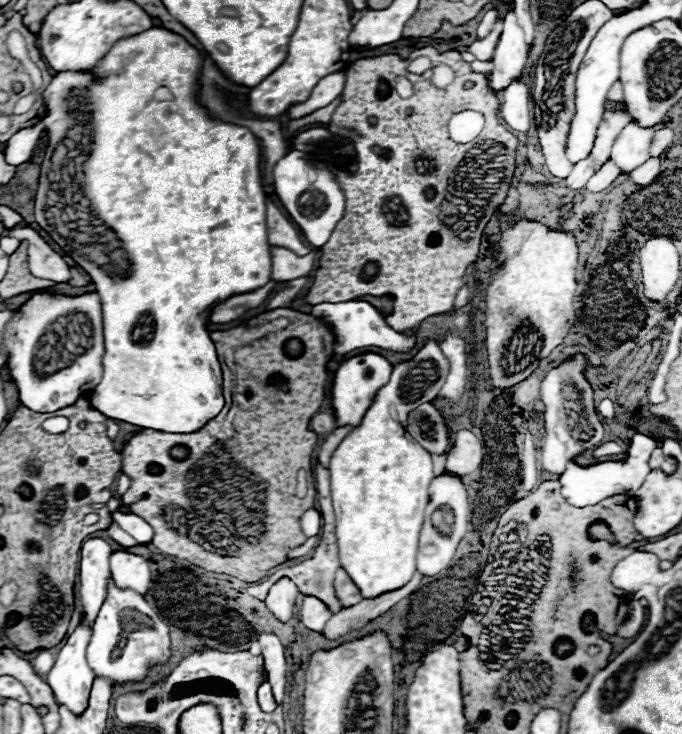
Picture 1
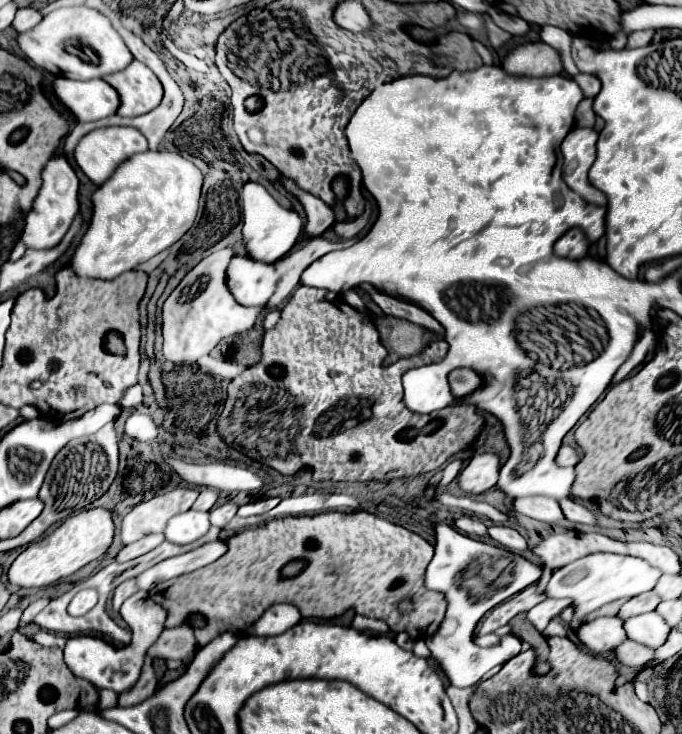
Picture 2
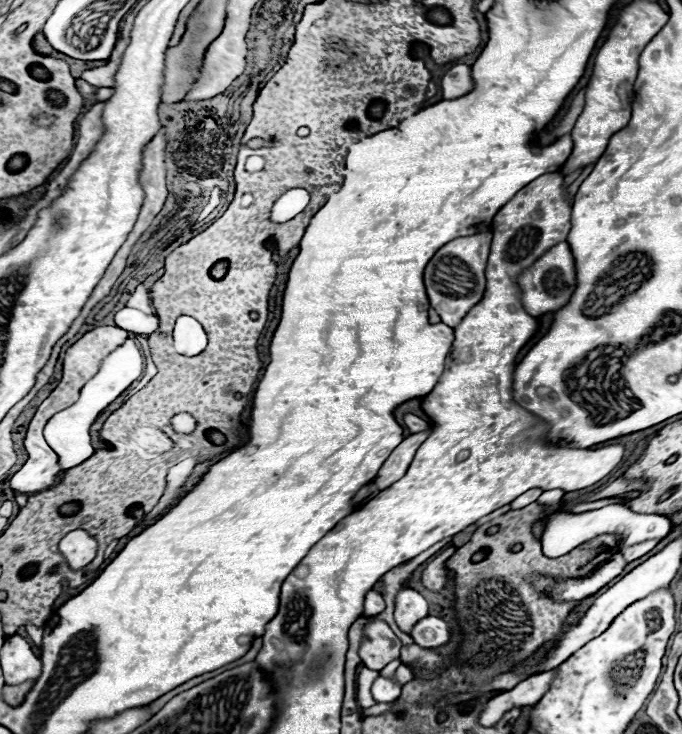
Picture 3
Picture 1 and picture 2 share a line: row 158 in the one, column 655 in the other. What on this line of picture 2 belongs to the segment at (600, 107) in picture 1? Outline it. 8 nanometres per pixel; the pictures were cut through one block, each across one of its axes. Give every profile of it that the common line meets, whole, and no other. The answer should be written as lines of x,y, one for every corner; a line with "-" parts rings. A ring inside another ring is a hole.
596,552
592,556
584,556
576,562
570,562
568,566
556,570
546,586
546,596
570,598
574,606
578,606
578,604
582,606
582,610
584,610
582,616
586,616
588,612
592,612
612,600
618,600
618,598
628,600
636,594
652,590
658,578
660,578
660,572
656,572
656,568
652,568
650,564
646,564
640,558

